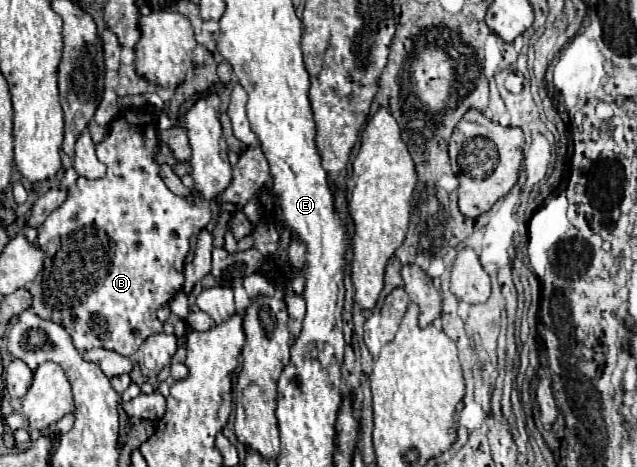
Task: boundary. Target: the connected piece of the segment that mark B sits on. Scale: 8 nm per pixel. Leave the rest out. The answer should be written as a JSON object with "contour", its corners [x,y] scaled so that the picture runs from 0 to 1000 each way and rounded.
{"contour":[[[198,236],[188,240],[170,274],[170,291],[151,313],[151,334],[160,351],[166,351],[166,377],[157,385],[138,385],[138,381],[122,381],[119,398],[110,403],[110,415],[104,424],[104,433],[85,450],[72,475],[63,484],[63,501],[57,514],[57,527],[72,544],[69,548],[69,570],[60,582],[60,595],[44,612],[44,625],[50,630],[50,664],[53,672],[60,672],[69,685],[82,685],[88,694],[97,694],[104,702],[104,711],[113,719],[116,741],[132,754],[132,749],[144,749],[144,745],[166,745],[166,749],[179,749],[192,762],[210,762],[217,741],[239,715],[254,715],[254,690],[245,681],[245,664],[264,647],[283,617],[286,617],[286,574],[289,574],[289,552],[295,548],[298,535],[298,512],[309,505],[314,493],[330,475],[333,458],[330,458],[330,433],[311,415],[301,420],[276,420],[273,411],[267,411],[261,403],[261,394],[254,390],[248,364],[251,351],[245,347],[242,330],[248,317],[248,274],[245,274],[245,257],[239,253],[239,244],[223,244],[223,240],[210,240],[210,236]]]}

